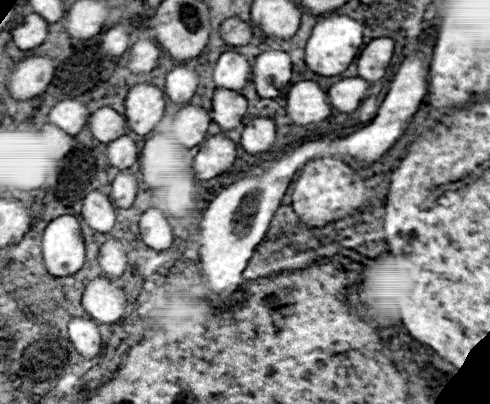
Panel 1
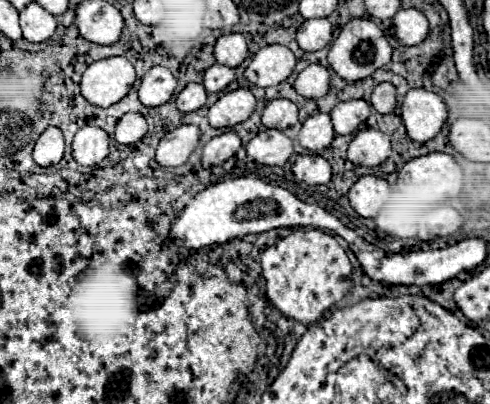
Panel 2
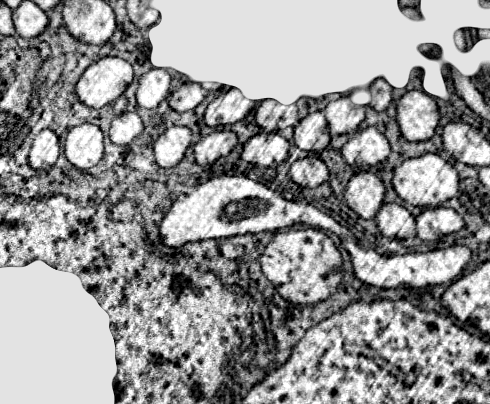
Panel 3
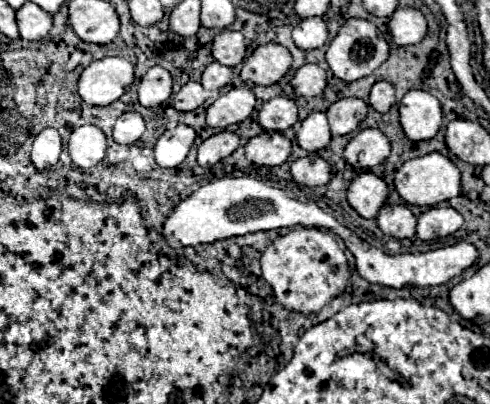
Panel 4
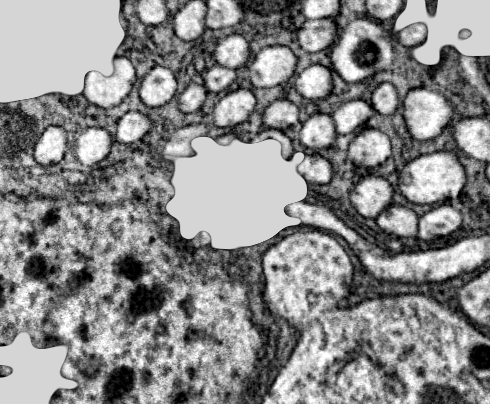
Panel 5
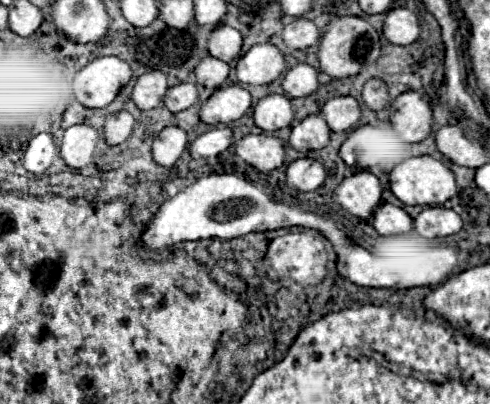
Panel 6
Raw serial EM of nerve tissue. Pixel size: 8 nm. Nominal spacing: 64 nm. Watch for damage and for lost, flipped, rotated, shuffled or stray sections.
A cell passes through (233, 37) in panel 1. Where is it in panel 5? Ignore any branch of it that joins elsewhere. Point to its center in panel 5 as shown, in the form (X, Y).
(386, 100)

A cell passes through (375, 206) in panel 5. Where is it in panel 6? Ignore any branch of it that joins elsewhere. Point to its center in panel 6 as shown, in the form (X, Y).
(359, 194)

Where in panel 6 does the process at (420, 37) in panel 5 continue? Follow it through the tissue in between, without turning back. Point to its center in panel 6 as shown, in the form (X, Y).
(401, 27)

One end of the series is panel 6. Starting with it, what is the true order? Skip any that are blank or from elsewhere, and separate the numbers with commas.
6, 1, 3, 4, 2, 5

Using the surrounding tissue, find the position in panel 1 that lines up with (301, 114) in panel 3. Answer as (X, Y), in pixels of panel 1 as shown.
(207, 105)

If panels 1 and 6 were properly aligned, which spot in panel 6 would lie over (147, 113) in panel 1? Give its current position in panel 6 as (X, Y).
(259, 70)

